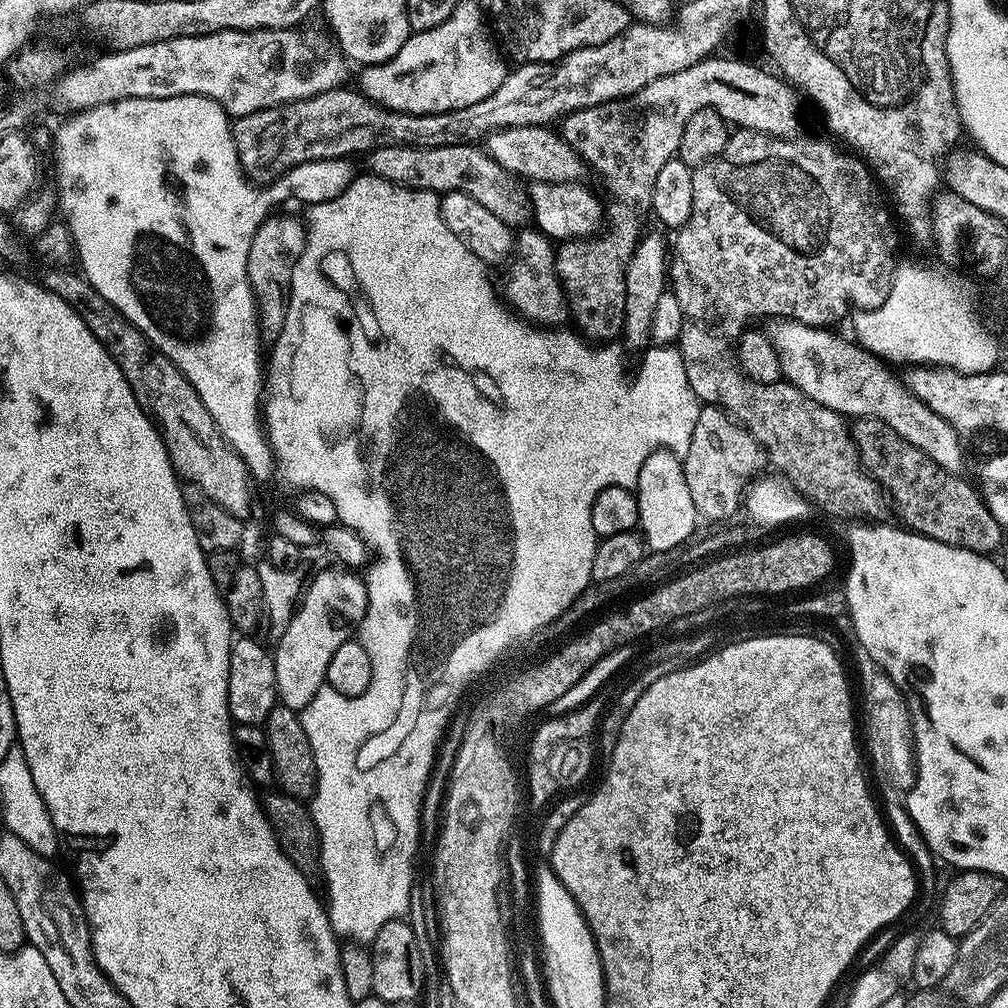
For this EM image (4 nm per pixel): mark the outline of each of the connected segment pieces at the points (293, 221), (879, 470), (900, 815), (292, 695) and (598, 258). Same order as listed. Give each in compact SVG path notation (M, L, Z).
M269 214L258 226L250 242L248 255L248 277L252 282L252 292L256 295L256 307L260 313L260 331L263 339L274 342L286 322L288 299L294 278L294 266L302 258L308 241L308 230L303 219L296 216L276 216Z
M872 416L851 421L850 433L860 457L860 467L888 491L896 507L895 519L909 532L917 532L926 538L946 542L955 548L965 548L981 554L995 553L1005 529L994 518L991 507L963 480L963 475L942 470L922 450L910 446L886 422Z
M878 672L875 675L868 686L864 700L864 708L867 714L864 718L866 724L866 742L864 741L864 746L867 757L869 754L871 758L871 762L868 762L868 764L875 787L877 784L882 796L880 800L887 823L897 844L906 853L908 849L914 848L916 844L926 843L907 810L908 794L916 781L912 720L909 718L907 700L901 694L899 685L893 683L884 673Z
M332 566L325 572L317 574L313 580L307 581L303 589L300 603L296 605L296 612L290 618L290 626L282 634L282 638L275 641L274 655L274 678L276 679L276 695L279 703L287 708L293 708L296 712L303 712L321 688L325 687L328 679L328 667L330 658L334 658L334 650L342 646L342 642L353 639L357 635L362 618L368 612L368 586L363 579L360 580L355 571L343 566Z
M624 224L613 232L602 233L597 240L566 240L556 248L556 272L568 296L571 315L574 320L576 318L575 327L589 341L608 342L624 331L626 266L636 249L638 236L635 232L634 225Z

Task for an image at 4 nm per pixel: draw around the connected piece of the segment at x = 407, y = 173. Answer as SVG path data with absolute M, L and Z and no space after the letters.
M455 144L437 148L414 146L382 146L367 153L367 171L373 176L388 180L393 185L414 190L426 190L443 194L461 192L470 194L474 202L482 202L490 214L502 218L505 224L515 225L515 220L529 219L530 201L523 187L519 188L517 177L507 172L487 151L472 144Z

